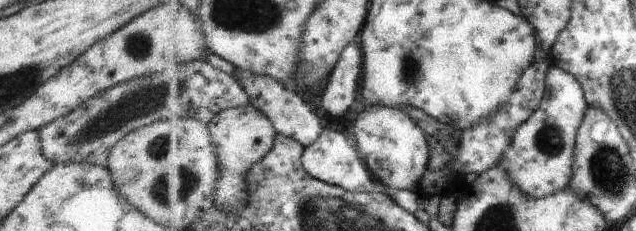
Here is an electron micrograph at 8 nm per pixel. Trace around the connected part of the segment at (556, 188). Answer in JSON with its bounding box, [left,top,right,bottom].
[499,66,591,199]

